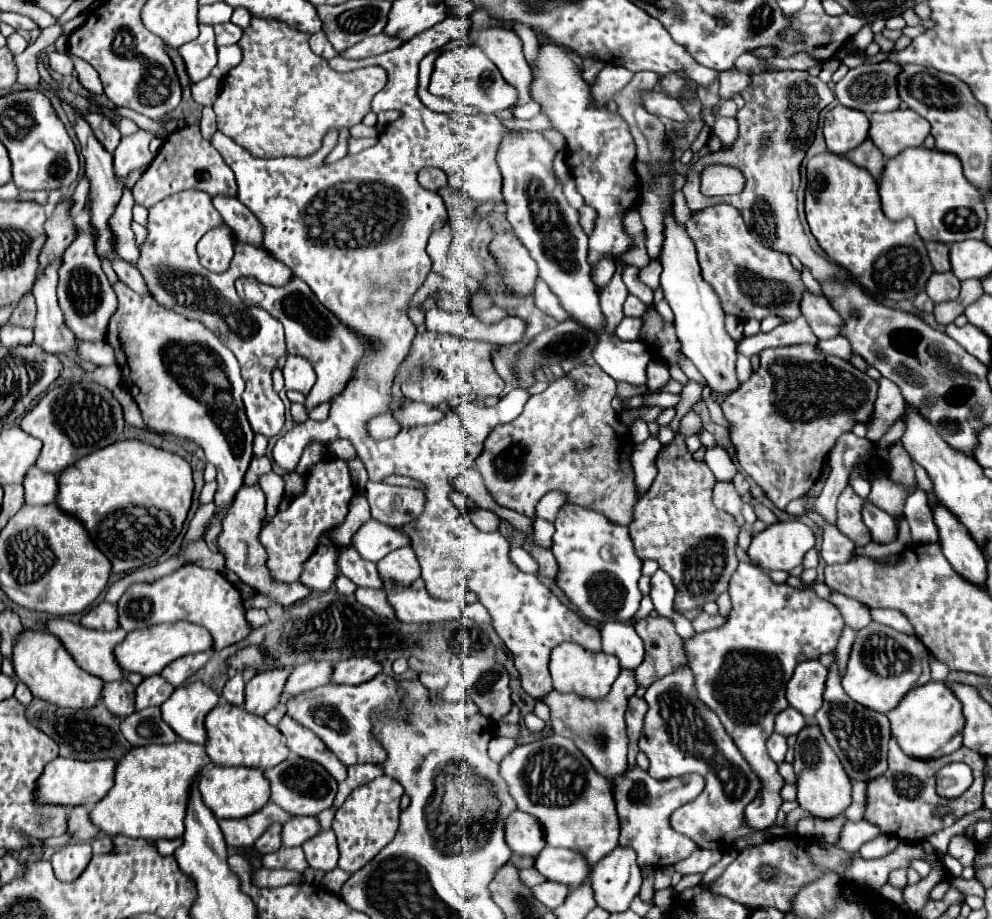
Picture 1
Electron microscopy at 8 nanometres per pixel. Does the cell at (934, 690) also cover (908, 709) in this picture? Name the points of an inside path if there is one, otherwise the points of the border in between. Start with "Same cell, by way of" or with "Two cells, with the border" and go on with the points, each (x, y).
Same cell, by way of (921, 703)

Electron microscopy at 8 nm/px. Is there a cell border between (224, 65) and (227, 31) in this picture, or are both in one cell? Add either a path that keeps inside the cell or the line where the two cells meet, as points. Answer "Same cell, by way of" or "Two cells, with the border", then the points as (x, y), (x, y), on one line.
Two cells, with the border (218, 47), (225, 47), (237, 44)

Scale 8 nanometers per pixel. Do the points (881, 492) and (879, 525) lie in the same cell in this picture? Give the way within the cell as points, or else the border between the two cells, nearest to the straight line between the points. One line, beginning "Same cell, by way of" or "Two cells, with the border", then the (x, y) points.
Two cells, with the border (866, 501), (869, 501), (871, 502), (871, 504), (878, 506), (881, 510), (888, 512), (892, 517), (896, 519)

